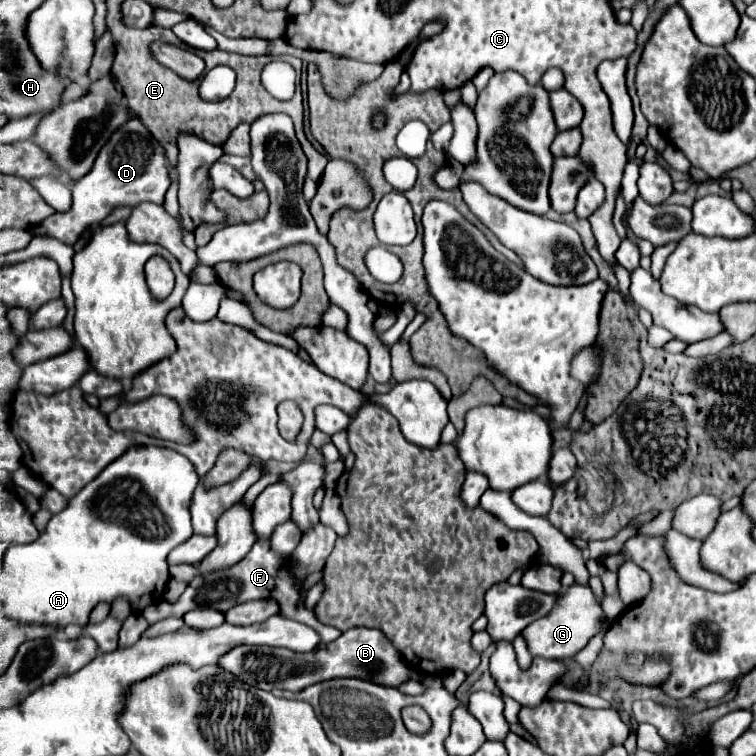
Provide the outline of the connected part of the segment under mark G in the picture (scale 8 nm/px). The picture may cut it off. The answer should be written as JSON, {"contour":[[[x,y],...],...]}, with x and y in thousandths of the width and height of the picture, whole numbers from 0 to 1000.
{"contour":[[[753,775],[750,783],[745,783],[734,799],[734,804],[726,810],[726,815],[713,817],[702,823],[697,831],[692,831],[689,841],[697,849],[697,857],[702,868],[708,870],[726,870],[726,873],[745,873],[753,868],[761,868],[776,849],[779,844],[792,833],[792,820],[798,817],[798,807],[792,796],[784,791],[782,778],[771,775]]]}

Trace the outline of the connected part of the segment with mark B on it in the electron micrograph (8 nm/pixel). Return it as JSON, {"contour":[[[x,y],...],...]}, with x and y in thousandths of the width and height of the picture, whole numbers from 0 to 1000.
{"contour":[[[464,831],[454,836],[448,847],[438,852],[422,852],[411,862],[388,862],[382,857],[358,857],[358,854],[316,854],[300,862],[290,873],[290,881],[337,910],[345,913],[372,910],[385,915],[396,915],[411,905],[435,897],[470,894],[478,899],[491,899],[496,905],[528,907],[544,894],[530,865],[520,857],[520,852],[509,844],[509,839],[496,831]]]}

